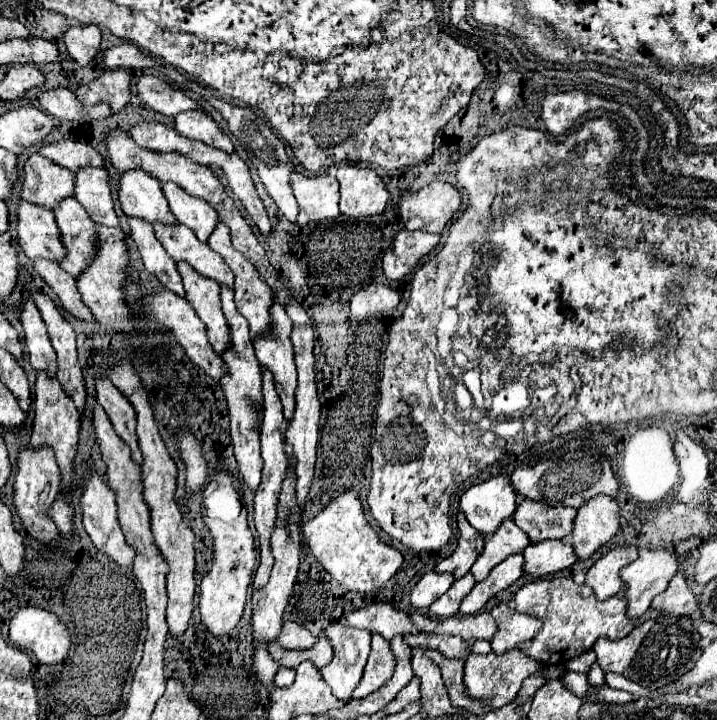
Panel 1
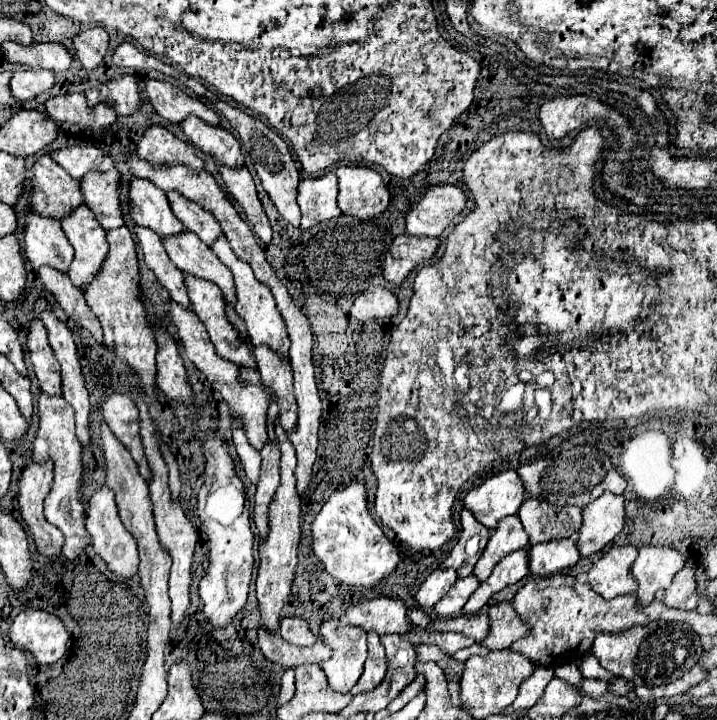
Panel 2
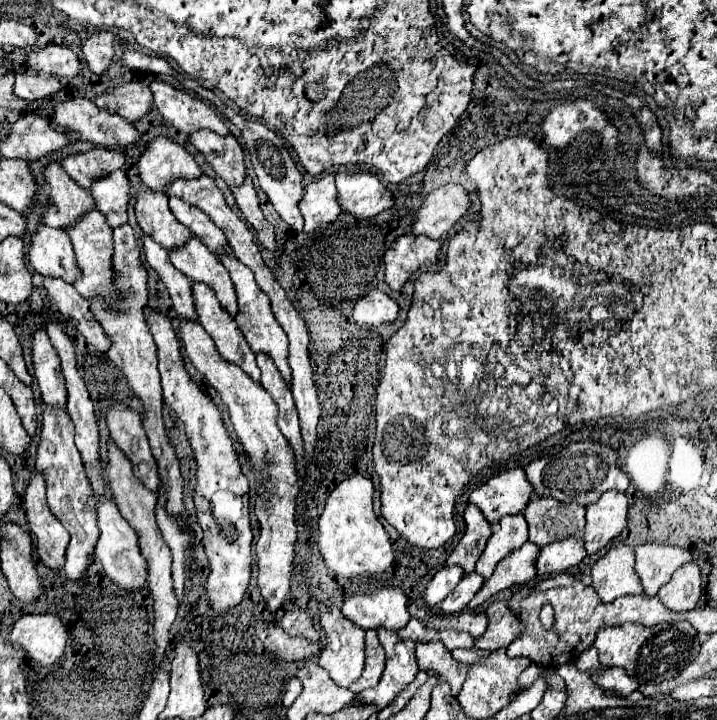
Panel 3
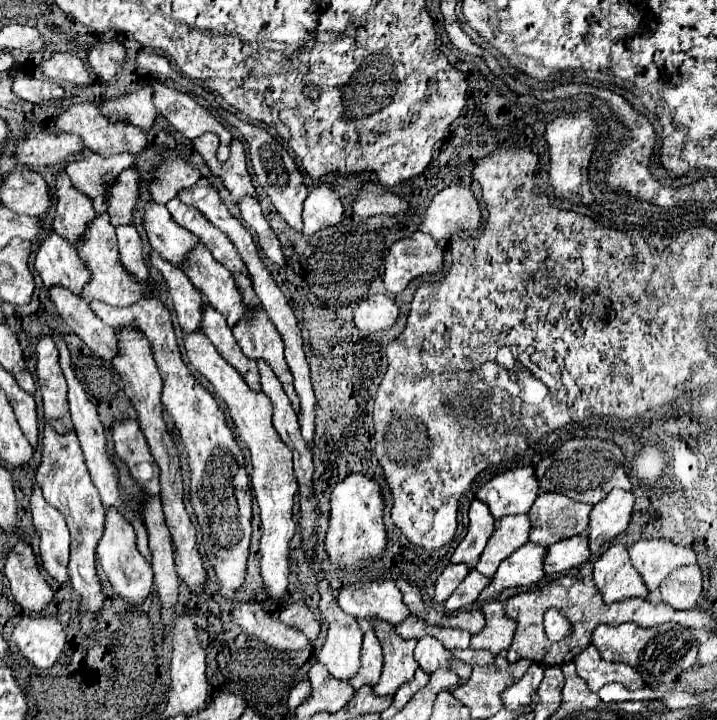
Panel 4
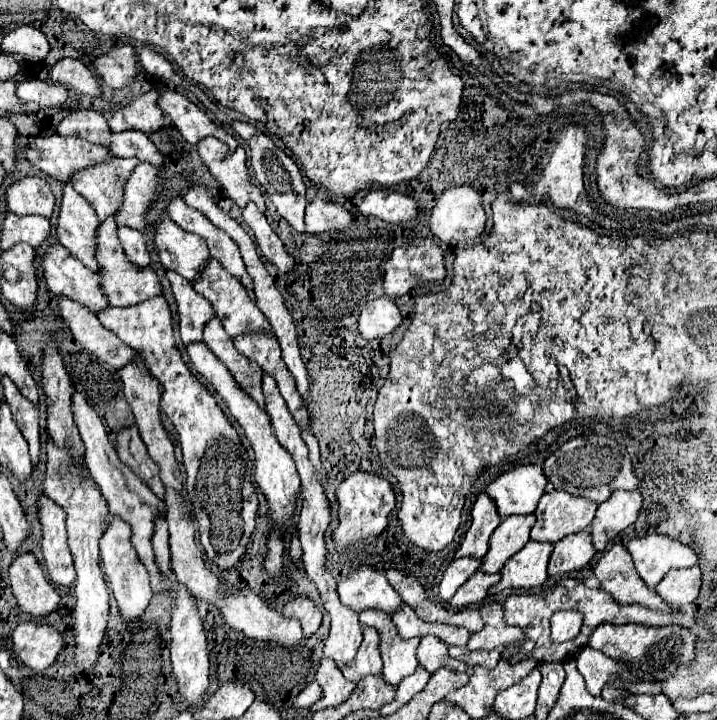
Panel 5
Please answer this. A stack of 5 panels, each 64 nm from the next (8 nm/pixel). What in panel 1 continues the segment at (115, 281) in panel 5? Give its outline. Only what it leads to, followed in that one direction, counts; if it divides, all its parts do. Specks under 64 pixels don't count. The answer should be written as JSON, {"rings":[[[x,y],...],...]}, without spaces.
{"rings":[[[74,198],[64,200],[64,204],[56,208],[54,216],[64,236],[64,246],[68,248],[68,260],[64,260],[62,268],[78,278],[80,272],[84,272],[84,268],[88,268],[92,258],[98,254],[96,224]]]}

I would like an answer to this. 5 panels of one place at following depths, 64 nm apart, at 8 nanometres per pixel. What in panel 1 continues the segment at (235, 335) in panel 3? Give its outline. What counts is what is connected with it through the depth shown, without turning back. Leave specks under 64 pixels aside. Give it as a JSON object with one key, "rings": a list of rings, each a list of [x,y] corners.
{"rings":[[[176,264],[186,288],[186,300],[194,306],[198,318],[208,328],[208,340],[218,354],[230,348],[230,326],[220,306],[220,284],[206,280],[188,264]]]}

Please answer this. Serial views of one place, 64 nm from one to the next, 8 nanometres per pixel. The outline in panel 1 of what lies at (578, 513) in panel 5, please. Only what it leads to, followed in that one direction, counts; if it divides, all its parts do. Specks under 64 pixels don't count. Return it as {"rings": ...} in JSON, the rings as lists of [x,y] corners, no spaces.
{"rings":[[[524,498],[512,518],[528,534],[530,542],[542,542],[572,534],[576,508],[552,508],[542,502]]]}

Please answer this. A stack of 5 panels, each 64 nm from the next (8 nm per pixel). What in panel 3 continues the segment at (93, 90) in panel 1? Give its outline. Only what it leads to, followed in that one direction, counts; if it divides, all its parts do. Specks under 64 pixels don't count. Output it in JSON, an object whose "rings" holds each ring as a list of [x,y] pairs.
{"rings":[[[130,82],[96,96],[94,102],[98,108],[118,114],[128,122],[140,122],[152,110],[152,92],[142,82]]]}

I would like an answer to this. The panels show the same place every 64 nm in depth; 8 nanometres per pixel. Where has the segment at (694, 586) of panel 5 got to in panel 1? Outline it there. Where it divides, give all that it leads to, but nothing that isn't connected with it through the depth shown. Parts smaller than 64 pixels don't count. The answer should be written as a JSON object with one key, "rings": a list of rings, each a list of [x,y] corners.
{"rings":[[[678,572],[672,578],[670,586],[654,598],[652,608],[662,610],[672,616],[690,616],[698,608],[698,604],[696,604],[696,596],[692,594],[692,588],[688,584],[688,578],[682,572]]]}

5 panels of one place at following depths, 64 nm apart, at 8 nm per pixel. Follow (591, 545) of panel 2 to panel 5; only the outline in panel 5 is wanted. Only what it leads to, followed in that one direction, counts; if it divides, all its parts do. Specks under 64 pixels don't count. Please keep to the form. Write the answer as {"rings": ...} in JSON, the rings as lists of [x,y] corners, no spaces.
{"rings":[[[616,490],[606,502],[598,504],[592,538],[598,550],[604,550],[606,544],[616,538],[622,530],[636,522],[642,506],[642,496],[638,490]]]}

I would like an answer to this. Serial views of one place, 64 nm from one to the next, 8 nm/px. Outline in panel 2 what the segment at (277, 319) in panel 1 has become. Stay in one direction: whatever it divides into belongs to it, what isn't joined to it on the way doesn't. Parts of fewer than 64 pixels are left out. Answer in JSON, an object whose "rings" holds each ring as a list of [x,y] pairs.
{"rings":[[[264,346],[254,348],[254,356],[258,362],[258,372],[262,376],[262,384],[272,390],[280,404],[280,424],[286,430],[286,434],[294,432],[296,428],[296,400],[292,394],[292,366],[288,360],[280,364],[280,358]]]}

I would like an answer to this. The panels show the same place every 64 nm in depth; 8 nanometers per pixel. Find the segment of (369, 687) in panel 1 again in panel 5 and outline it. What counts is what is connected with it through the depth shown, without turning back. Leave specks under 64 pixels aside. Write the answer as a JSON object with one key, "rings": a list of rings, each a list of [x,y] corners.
{"rings":[[[364,628],[364,640],[356,652],[356,658],[342,670],[344,678],[358,682],[366,674],[380,674],[380,636],[376,628]]]}

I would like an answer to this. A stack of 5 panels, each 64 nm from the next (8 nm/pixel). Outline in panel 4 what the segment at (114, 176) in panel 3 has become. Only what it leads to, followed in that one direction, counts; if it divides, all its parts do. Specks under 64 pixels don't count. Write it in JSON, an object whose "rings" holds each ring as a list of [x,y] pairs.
{"rings":[[[128,168],[126,172],[120,174],[118,182],[108,190],[108,214],[112,226],[134,224],[132,214],[140,198],[140,184],[144,180],[146,178],[140,174],[138,168]]]}

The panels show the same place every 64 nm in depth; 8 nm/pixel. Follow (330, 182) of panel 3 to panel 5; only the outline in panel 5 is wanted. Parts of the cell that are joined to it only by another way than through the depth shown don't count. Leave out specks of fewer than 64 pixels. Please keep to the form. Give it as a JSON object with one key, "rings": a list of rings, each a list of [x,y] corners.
{"rings":[[[314,198],[306,206],[306,232],[322,234],[328,230],[346,230],[354,216],[338,202],[324,202]]]}

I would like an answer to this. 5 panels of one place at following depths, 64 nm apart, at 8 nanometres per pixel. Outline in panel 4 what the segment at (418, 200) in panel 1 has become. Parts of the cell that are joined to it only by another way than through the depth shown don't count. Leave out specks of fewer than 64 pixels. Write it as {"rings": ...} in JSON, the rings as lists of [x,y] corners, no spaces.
{"rings":[[[448,186],[434,196],[420,230],[440,242],[464,230],[478,230],[480,220],[482,212],[474,194],[464,186]]]}

